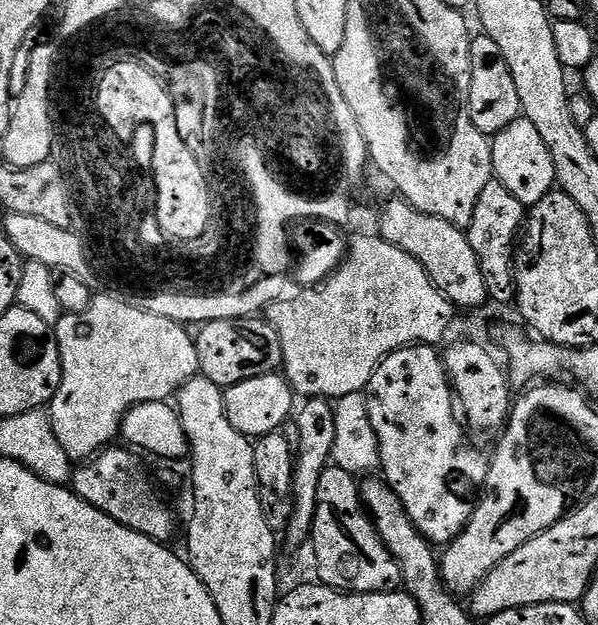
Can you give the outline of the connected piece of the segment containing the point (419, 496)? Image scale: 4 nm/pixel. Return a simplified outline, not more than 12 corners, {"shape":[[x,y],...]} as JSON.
{"shape":[[428,343],[388,354],[366,396],[385,480],[444,547],[490,461],[464,446]]}

